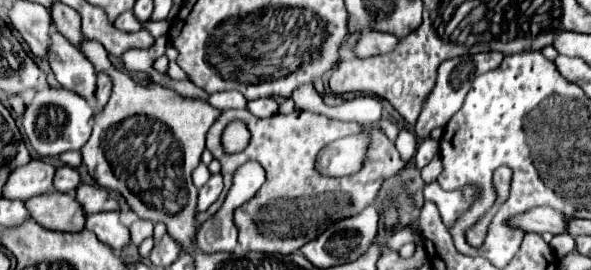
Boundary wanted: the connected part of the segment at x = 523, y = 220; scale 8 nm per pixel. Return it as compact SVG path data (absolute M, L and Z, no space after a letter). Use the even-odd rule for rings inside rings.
M536 207L524 215L518 215L510 223L516 227L522 227L526 233L528 231L534 231L534 233L550 231L552 235L560 235L560 233L566 233L568 217L550 207Z

